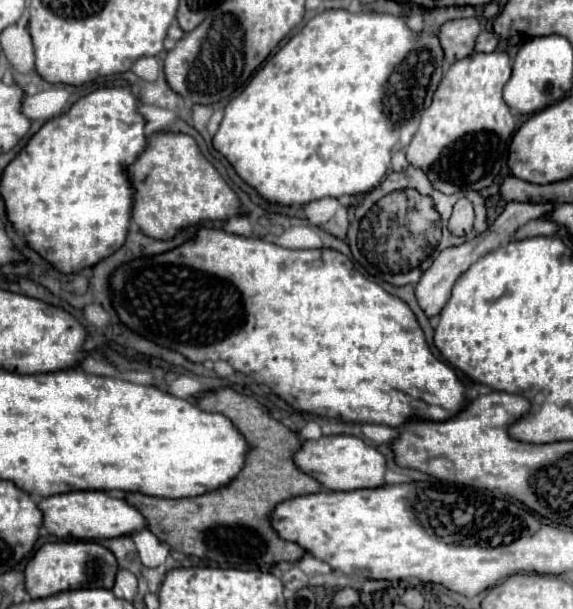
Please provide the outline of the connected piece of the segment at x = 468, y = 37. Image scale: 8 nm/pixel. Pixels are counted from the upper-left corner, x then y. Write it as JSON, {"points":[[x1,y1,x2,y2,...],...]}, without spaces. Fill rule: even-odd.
{"points":[[477,17,447,21,439,31,439,39,441,39,441,47,445,51,445,59,449,63,455,63,455,61,471,55,475,41,477,41,477,35,481,31,483,31,483,25]]}

